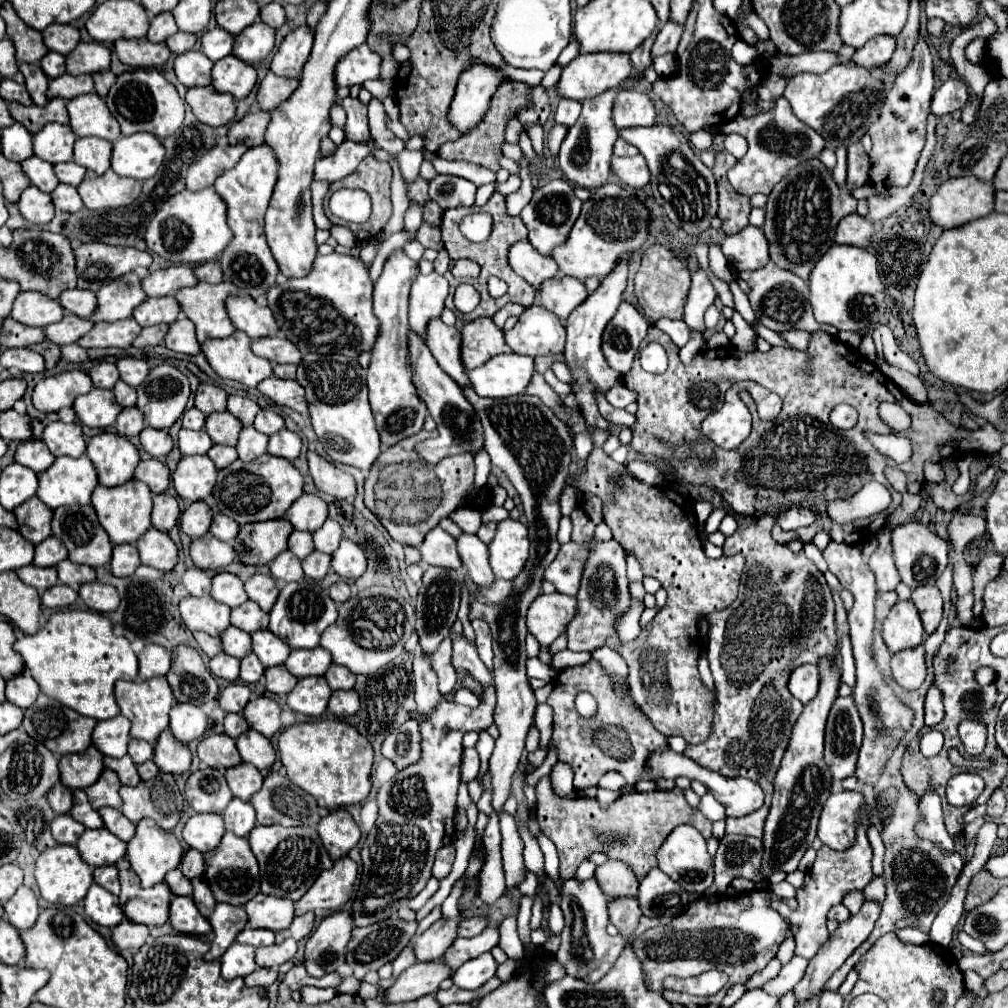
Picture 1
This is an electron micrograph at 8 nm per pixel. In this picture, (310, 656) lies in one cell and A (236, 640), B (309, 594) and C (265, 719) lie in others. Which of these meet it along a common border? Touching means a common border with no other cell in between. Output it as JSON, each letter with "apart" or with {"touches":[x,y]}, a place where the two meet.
{"A":"apart","B":{"touches":[305,648]},"C":"apart"}

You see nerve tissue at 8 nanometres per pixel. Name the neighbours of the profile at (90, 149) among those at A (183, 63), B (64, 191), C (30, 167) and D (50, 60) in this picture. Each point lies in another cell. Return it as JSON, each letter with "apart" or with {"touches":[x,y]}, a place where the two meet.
{"A":"apart","B":"apart","C":"apart","D":"apart"}

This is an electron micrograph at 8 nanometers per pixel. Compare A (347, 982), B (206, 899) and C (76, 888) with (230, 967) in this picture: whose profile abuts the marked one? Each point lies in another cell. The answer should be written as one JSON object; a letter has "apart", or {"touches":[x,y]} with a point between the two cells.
{"A":"apart","B":"apart","C":"apart"}

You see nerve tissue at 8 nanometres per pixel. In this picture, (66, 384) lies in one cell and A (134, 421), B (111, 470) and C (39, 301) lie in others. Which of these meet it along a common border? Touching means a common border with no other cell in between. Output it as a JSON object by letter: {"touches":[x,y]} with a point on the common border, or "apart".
{"A":"apart","B":"apart","C":"apart"}

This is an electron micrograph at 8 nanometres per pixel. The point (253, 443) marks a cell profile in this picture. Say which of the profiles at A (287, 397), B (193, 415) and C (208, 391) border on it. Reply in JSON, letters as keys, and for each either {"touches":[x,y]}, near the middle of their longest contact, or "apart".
{"A":"apart","B":"apart","C":"apart"}

